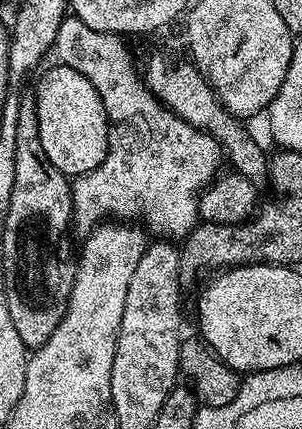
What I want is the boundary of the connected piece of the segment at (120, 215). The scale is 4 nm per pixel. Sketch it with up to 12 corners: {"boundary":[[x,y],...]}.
{"boundary":[[75,17],[55,55],[95,85],[103,165],[72,180],[88,233],[181,241],[222,170],[215,137],[153,96],[122,36]]}

